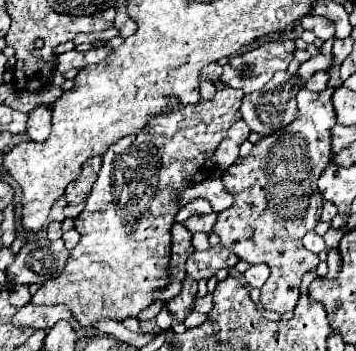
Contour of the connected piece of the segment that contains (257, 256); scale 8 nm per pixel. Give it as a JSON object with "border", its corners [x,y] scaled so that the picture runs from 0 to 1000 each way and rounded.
{"border":[[[919,245],[907,262],[874,262],[862,251],[846,251],[834,268],[840,336],[817,359],[784,370],[784,382],[733,393],[711,416],[705,444],[671,450],[626,496],[626,524],[654,553],[660,581],[654,593],[615,610],[598,661],[621,678],[621,695],[649,701],[683,746],[750,752],[761,764],[761,792],[733,821],[733,866],[744,883],[767,883],[784,895],[817,889],[829,877],[840,849],[846,786],[857,775],[890,769],[896,758],[896,729],[857,712],[846,684],[890,644],[907,593],[907,564],[896,564],[896,541],[885,541],[885,530],[930,450],[930,365],[941,359],[941,308],[930,291],[935,262],[941,251],[930,245]]]}

